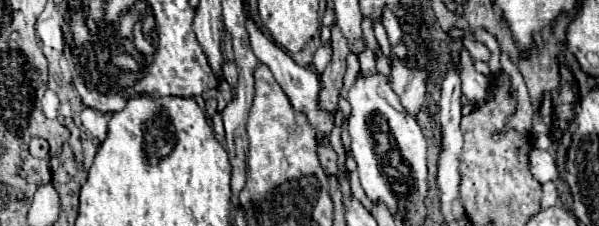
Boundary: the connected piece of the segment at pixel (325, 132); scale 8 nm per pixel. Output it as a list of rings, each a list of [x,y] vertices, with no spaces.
[[[250,19],[246,21],[246,29],[248,29],[248,35],[250,35],[250,45],[252,45],[254,55],[258,57],[258,61],[260,61],[262,65],[266,65],[266,67],[272,71],[272,75],[274,75],[274,79],[276,79],[276,83],[278,83],[280,87],[282,87],[282,83],[284,83],[282,91],[288,95],[294,111],[306,115],[310,127],[316,129],[316,133],[318,133],[320,139],[322,139],[322,137],[328,139],[330,133],[332,133],[332,129],[334,129],[334,115],[320,105],[320,99],[318,99],[318,97],[320,97],[322,85],[320,85],[318,73],[314,73],[312,69],[304,69],[304,67],[296,65],[296,63],[288,57],[288,53],[282,51],[276,43],[272,43],[266,35],[262,35],[262,33],[258,31],[258,27],[256,27]]]

